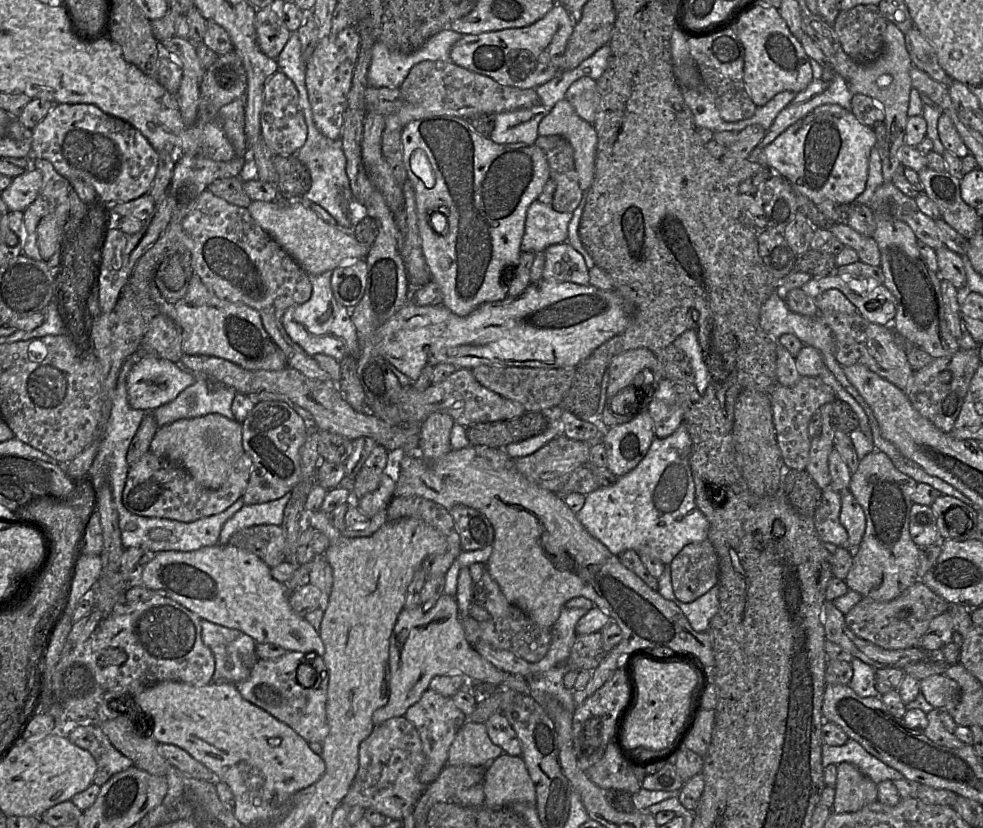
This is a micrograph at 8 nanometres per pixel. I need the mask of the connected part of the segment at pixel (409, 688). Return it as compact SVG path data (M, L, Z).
M443 593L429 609L421 605L413 609L403 608L390 636L388 701L374 710L373 725L403 716L429 688L433 677L454 674L461 674L471 682L480 682L474 684L509 688L523 695L529 695L530 692L525 678L496 668L467 642L455 597Z

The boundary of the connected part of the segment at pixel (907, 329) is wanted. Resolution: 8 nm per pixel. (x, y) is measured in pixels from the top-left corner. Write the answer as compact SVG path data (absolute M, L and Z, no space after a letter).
M879 213L873 214L875 230L872 238L881 255L883 283L896 299L896 316L891 327L911 345L923 349L933 358L945 357L961 349L945 320L941 275L927 266L917 247L918 239L913 230L905 222Z

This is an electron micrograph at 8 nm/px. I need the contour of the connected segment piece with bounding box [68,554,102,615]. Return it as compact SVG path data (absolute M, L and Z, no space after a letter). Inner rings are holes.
M85 554L77 564L76 576L72 585L73 595L69 599L69 615L73 612L78 602L83 597L88 597L90 591L102 572L102 560L100 555Z

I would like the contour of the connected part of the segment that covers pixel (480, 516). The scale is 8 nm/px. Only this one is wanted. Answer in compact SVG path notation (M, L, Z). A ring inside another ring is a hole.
M457 506L449 512L456 524L463 550L475 551L493 546L494 529L482 512L468 506Z

